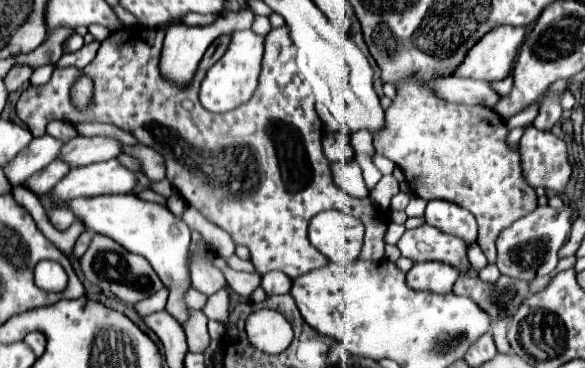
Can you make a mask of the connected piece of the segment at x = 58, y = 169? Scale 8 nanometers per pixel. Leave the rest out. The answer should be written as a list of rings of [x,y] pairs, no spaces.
[[[54,160],[54,162],[48,164],[46,168],[42,168],[42,170],[36,172],[36,174],[32,174],[28,180],[24,180],[22,186],[28,188],[30,192],[34,192],[36,196],[46,194],[46,192],[50,192],[50,190],[54,188],[54,184],[56,184],[58,180],[62,180],[62,176],[64,176],[68,170],[70,170],[70,168],[68,168],[64,162]]]

